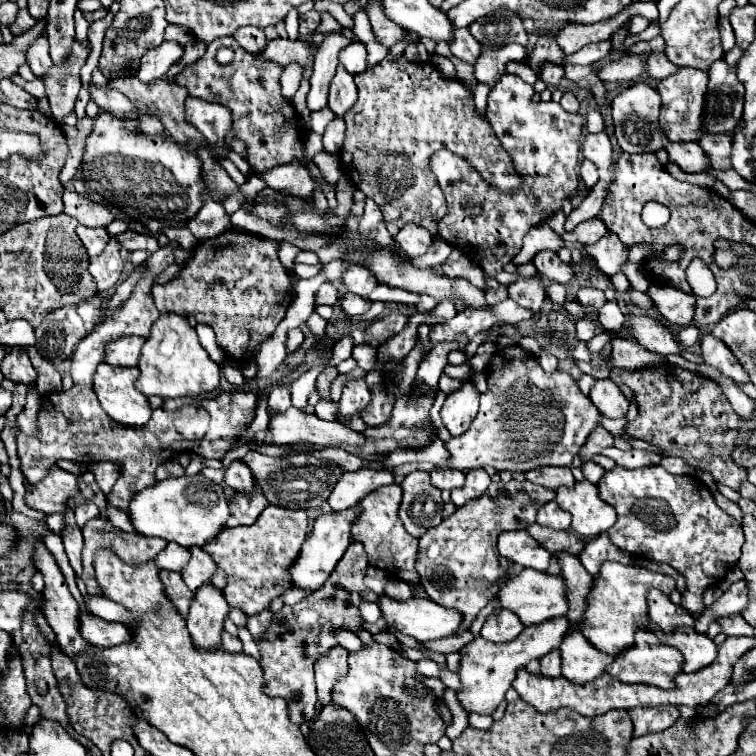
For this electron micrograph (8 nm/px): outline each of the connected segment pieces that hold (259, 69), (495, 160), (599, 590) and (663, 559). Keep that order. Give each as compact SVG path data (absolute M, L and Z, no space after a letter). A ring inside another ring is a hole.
M224 37L212 41L204 57L188 65L178 77L174 77L172 83L186 87L190 97L226 105L234 117L234 139L242 139L246 143L246 161L250 163L252 171L262 173L288 163L290 159L300 159L304 149L300 117L294 105L280 93L280 73L282 67L278 63L260 61L252 53L244 51L232 37ZM218 47L232 47L236 53L234 61L220 65L216 61Z
M398 55L394 59L382 59L368 71L354 75L354 81L358 87L358 101L348 111L348 115L344 115L346 141L340 151L342 171L398 227L416 223L430 231L432 237L438 235L438 223L446 215L446 203L440 187L436 187L436 179L428 175L428 157L438 149L448 149L468 159L468 163L480 173L480 177L500 193L512 193L524 185L524 179L520 179L520 175L516 175L516 169L512 167L512 157L504 151L504 147L500 147L500 141L496 139L490 123L474 113L474 99L470 91L460 81L444 79L434 63L412 63L404 55ZM398 155L404 155L406 163L400 171L394 171L392 157Z
M604 563L598 577L594 579L592 593L588 595L588 611L584 619L584 627L580 633L604 653L618 655L624 647L632 647L636 631L650 631L648 621L648 591L660 589L664 595L672 595L676 589L676 581L670 575L652 573L636 565L620 565L620 563Z
M662 465L642 467L634 471L614 467L612 471L606 471L606 475L600 479L598 491L600 497L606 503L610 503L618 513L618 521L614 523L614 527L608 529L610 541L622 551L628 551L630 555L654 559L658 563L668 563L670 567L678 569L686 577L686 595L682 597L682 607L690 613L700 613L704 609L702 603L704 589L720 583L726 571L740 559L740 549L744 545L744 533L740 523L736 523L736 519L726 515L716 505L712 492L700 480L690 475L672 475Z

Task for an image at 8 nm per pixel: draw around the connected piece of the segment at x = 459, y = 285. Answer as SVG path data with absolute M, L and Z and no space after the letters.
M380 249L380 251L374 251L364 263L364 267L368 267L380 283L386 283L386 285L392 285L392 287L402 287L402 289L408 289L408 291L414 291L414 293L428 293L432 297L436 297L436 301L442 301L444 297L450 297L452 301L456 299L462 299L466 305L470 307L476 307L476 309L482 309L482 307L488 307L486 301L484 301L484 291L470 285L466 279L448 279L446 275L436 275L432 273L430 269L416 269L412 265L398 265L398 261L392 257L390 251L386 249Z

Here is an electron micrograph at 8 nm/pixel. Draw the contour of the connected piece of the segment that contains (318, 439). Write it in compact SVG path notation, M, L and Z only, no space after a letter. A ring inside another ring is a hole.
M296 407L286 413L276 413L270 421L274 443L320 443L320 445L344 445L360 447L366 435L346 427L340 421L322 421L316 415L306 415Z

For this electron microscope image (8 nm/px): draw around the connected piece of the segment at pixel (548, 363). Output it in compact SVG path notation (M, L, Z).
M543 351L543 353L539 355L537 360L543 370L547 373L552 373L557 370L558 359L549 352Z

